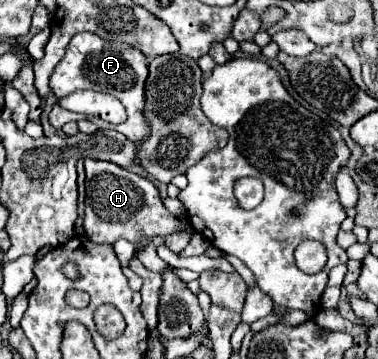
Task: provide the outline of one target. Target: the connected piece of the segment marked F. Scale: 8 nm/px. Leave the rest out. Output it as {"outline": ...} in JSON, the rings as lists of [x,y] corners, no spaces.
{"outline":[[[79,32],[71,38],[65,58],[57,64],[57,68],[51,76],[51,90],[57,98],[63,98],[65,94],[71,94],[75,90],[101,90],[101,92],[115,96],[127,110],[127,122],[123,122],[123,126],[113,126],[109,122],[101,122],[101,119],[95,119],[93,122],[99,128],[119,130],[121,134],[127,136],[127,140],[131,140],[135,144],[135,150],[139,152],[141,142],[145,138],[149,138],[149,134],[151,134],[149,122],[143,118],[145,80],[149,74],[147,64],[149,64],[147,56],[133,46],[125,46],[123,42],[105,40],[91,32]]]}

